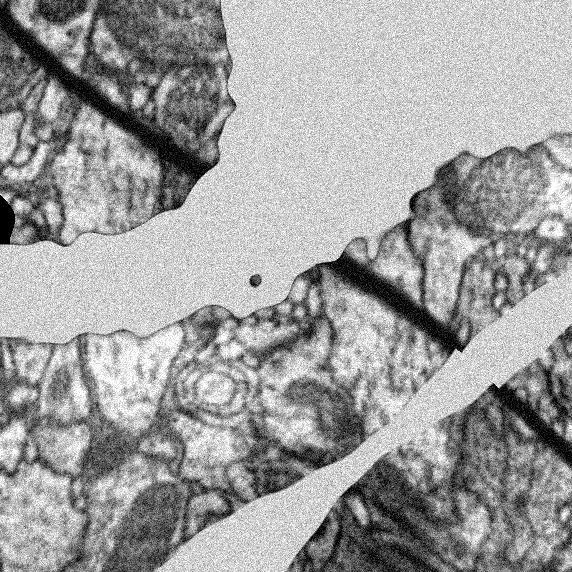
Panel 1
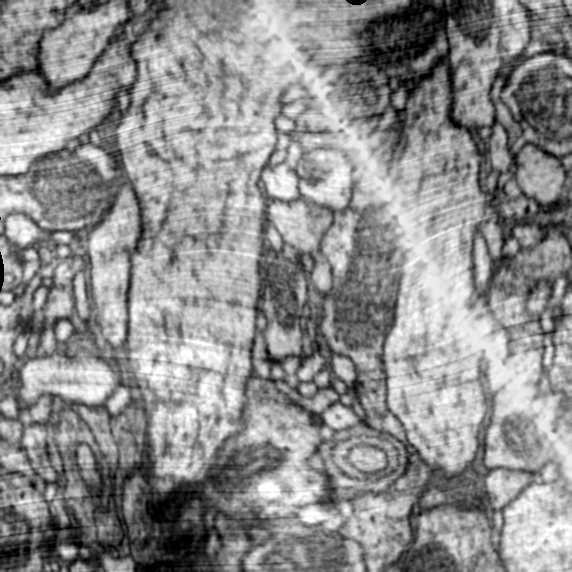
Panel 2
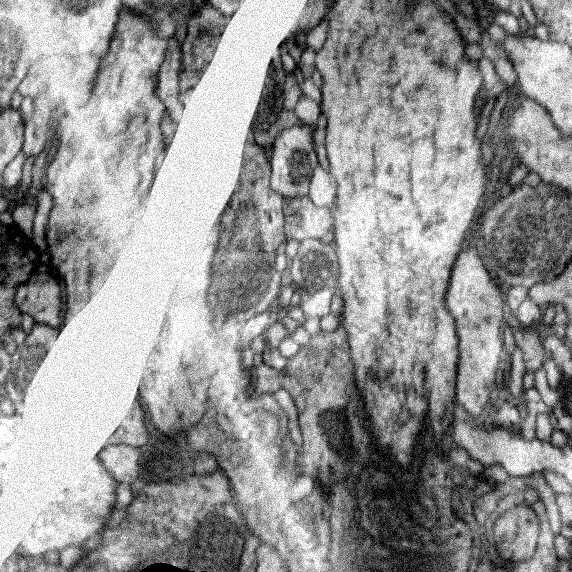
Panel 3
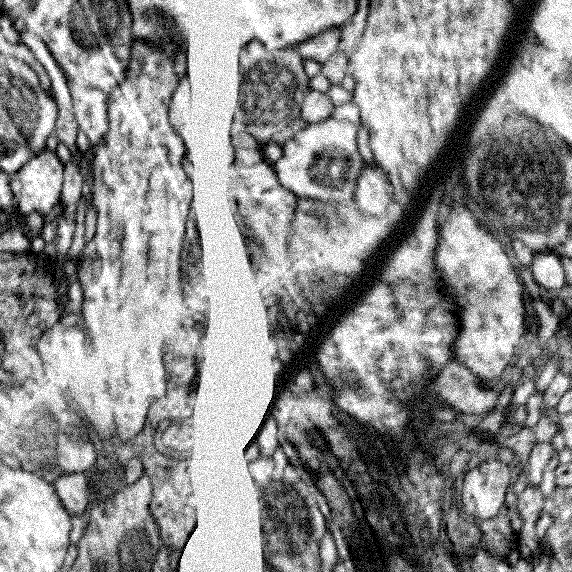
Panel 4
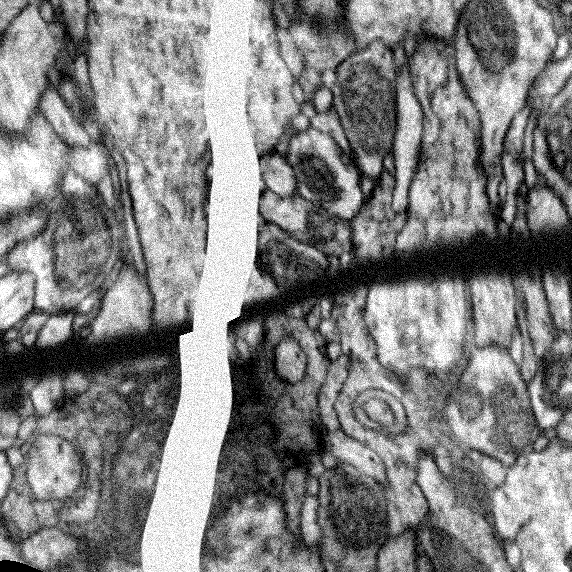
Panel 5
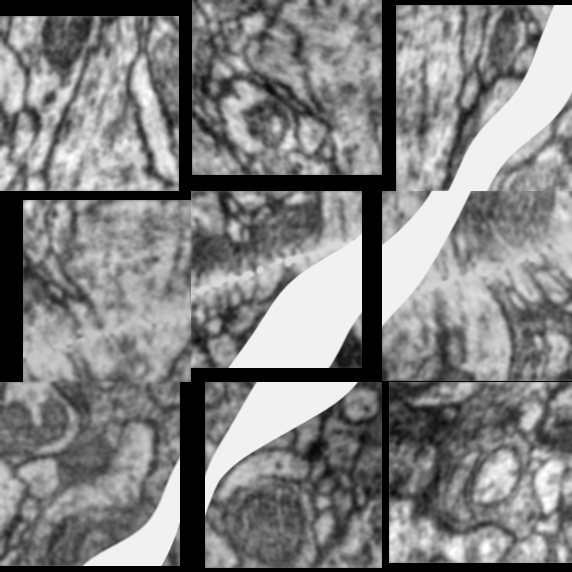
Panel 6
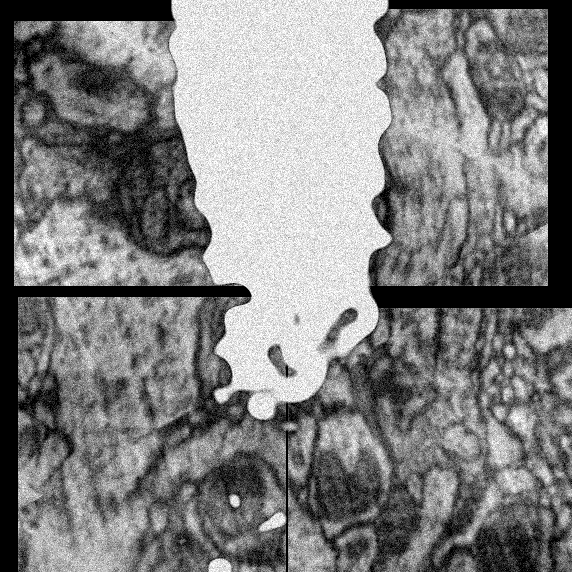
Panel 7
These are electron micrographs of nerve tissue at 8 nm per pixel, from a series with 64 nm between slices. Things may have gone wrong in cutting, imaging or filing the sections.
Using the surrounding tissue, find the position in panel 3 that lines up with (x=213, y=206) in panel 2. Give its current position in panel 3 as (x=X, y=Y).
(x=374, y=234)

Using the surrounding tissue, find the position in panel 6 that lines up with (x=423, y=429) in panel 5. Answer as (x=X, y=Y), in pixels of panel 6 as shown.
(x=134, y=407)

